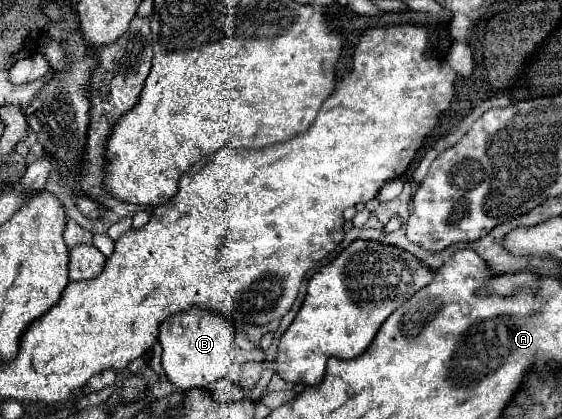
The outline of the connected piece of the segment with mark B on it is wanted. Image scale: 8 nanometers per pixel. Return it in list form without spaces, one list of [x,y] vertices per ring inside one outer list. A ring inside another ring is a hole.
[[[185,310],[167,318],[161,324],[159,342],[163,346],[163,370],[177,388],[191,390],[203,388],[217,382],[219,378],[227,378],[233,362],[235,342],[233,342],[233,326],[221,314],[213,314],[211,310]]]

